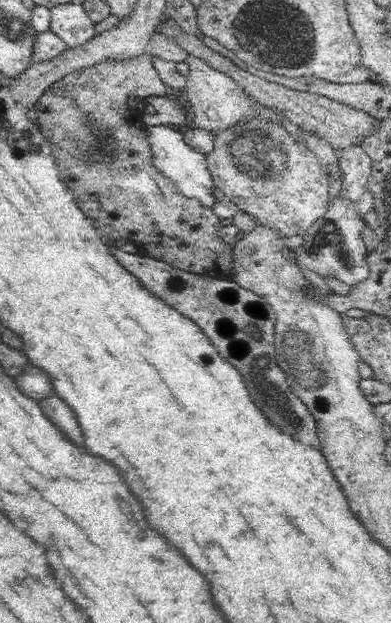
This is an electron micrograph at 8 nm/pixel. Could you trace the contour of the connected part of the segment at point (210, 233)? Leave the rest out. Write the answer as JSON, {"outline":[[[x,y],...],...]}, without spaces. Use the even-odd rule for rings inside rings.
{"outline":[[[142,53],[128,60],[108,59],[82,71],[74,72],[54,82],[35,106],[37,124],[52,145],[58,166],[58,176],[74,195],[76,204],[84,214],[94,219],[102,234],[112,242],[116,238],[131,240],[141,254],[167,262],[186,272],[206,274],[211,277],[233,276],[233,246],[219,237],[220,219],[212,207],[204,207],[198,199],[184,196],[170,179],[155,167],[151,145],[148,141],[148,124],[145,114],[129,106],[131,99],[147,96],[165,96],[166,85],[152,65],[152,55]]]}

